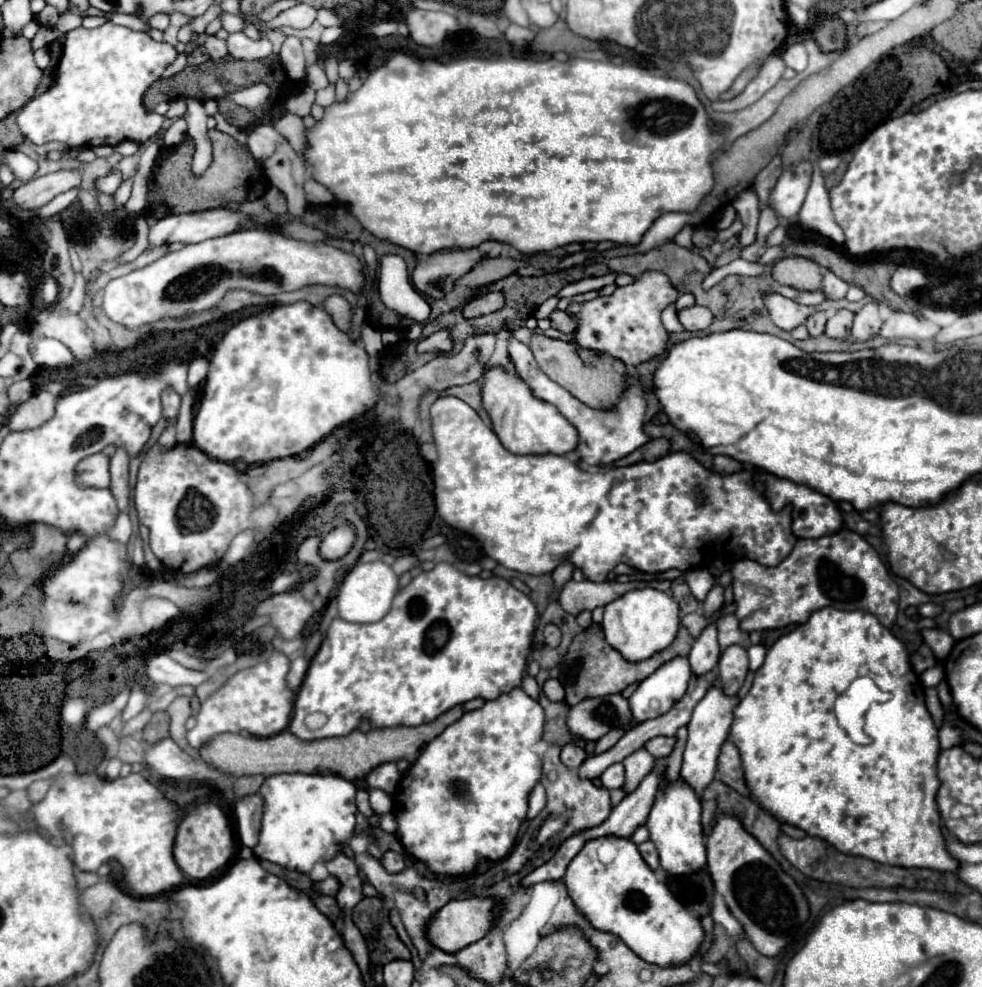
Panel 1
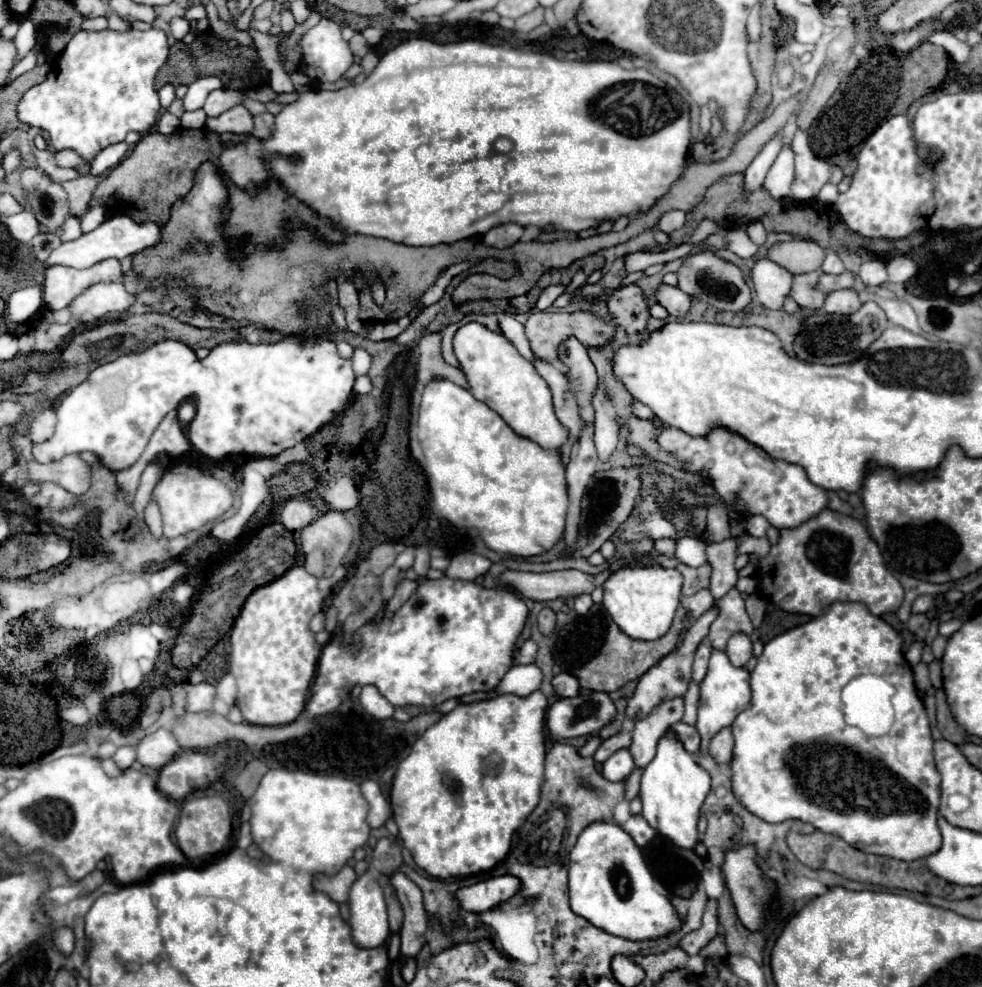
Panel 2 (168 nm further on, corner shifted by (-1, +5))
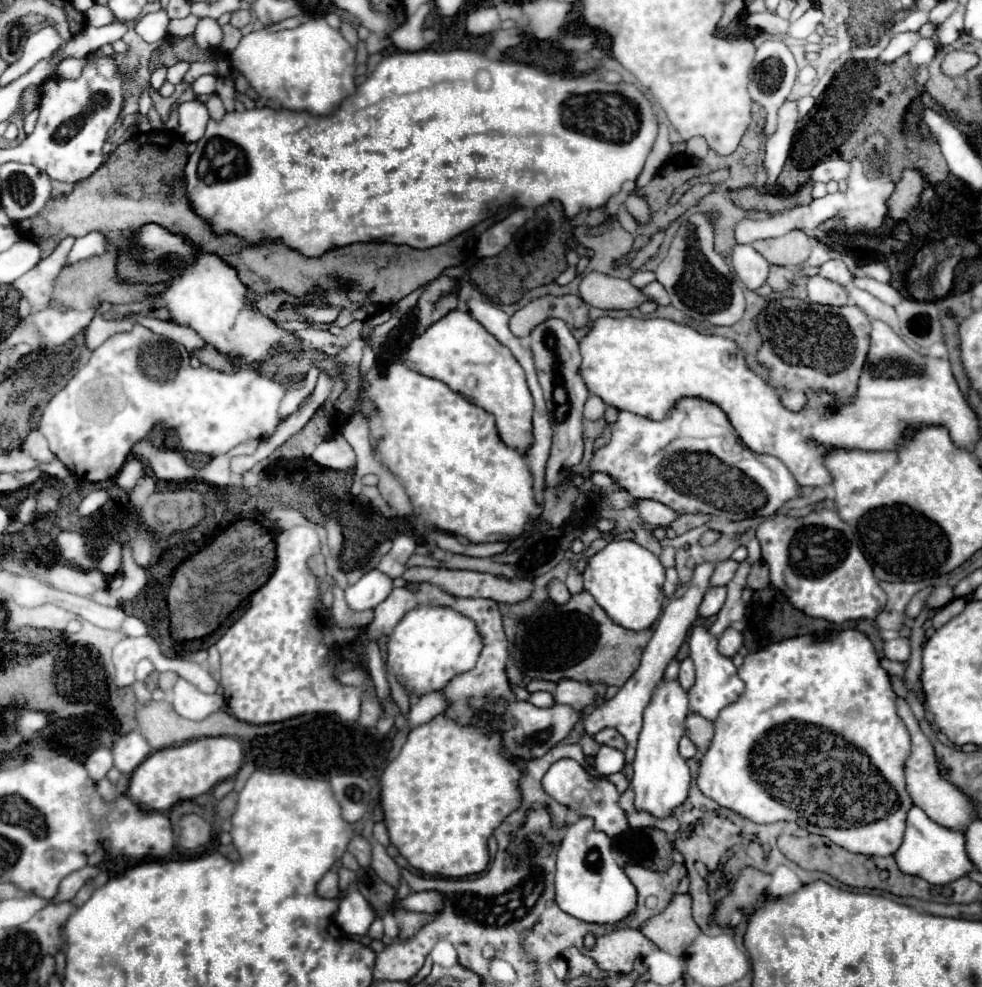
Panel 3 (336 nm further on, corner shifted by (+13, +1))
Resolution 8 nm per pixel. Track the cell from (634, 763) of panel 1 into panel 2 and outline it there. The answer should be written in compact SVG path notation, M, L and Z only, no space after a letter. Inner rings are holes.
M672 699L660 705L656 713L644 717L644 721L634 721L632 729L632 745L630 753L634 757L636 767L644 769L656 755L656 745L660 737L668 731L668 727L676 721L680 721L684 715L684 701Z

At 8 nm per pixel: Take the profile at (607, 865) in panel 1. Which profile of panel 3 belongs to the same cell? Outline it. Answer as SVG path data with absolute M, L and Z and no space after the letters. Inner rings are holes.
M580 817L566 825L556 863L556 903L562 911L586 923L618 923L634 913L634 885L612 857L612 841L606 833L594 829L590 817Z

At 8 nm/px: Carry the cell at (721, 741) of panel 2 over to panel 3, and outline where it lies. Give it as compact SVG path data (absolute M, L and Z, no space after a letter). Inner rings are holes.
M688 713L686 727L688 727L688 737L692 739L692 743L698 747L700 753L704 753L710 745L710 737L714 735L714 725L698 713Z

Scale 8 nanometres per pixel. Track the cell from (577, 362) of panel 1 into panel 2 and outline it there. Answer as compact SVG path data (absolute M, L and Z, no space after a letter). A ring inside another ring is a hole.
M534 311L526 321L526 337L534 355L542 361L558 361L558 347L564 339L576 337L586 349L604 347L614 339L614 327L590 313L560 313L560 311Z

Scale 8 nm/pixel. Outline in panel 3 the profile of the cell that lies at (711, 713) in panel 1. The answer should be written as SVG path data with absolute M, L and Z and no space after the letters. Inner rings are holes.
M696 625L692 629L688 645L690 645L690 659L694 661L694 667L696 667L696 683L688 691L690 713L700 713L702 717L714 721L726 705L734 703L740 697L744 683L738 677L738 671L732 659L718 653L718 637L714 637L706 625Z

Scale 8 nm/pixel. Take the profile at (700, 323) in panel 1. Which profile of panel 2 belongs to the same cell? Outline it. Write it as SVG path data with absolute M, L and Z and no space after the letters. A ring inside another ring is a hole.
M662 285L662 287L658 289L658 303L662 303L672 317L684 317L684 315L690 311L692 297L688 297L688 295L686 295L684 291L680 291L678 287Z

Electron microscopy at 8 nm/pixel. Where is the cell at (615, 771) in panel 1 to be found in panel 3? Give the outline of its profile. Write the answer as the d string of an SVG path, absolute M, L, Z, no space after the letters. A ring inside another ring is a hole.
M602 745L600 751L596 753L596 769L600 775L608 777L612 773L618 773L622 771L622 767L626 765L626 759L624 759L624 753L614 749L614 747L608 747L608 745Z

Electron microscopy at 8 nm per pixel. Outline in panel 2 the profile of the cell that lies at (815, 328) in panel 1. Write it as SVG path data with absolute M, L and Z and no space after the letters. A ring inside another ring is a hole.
M804 273L804 275L796 275L794 283L792 283L792 293L790 297L804 309L812 309L812 311L820 311L824 305L826 295L820 293L816 289L816 281L818 281L820 273Z

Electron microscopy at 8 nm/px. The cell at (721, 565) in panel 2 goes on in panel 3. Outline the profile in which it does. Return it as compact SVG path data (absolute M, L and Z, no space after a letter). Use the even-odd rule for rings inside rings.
M726 559L726 561L718 563L718 567L716 567L716 571L710 579L710 585L726 585L734 577L736 569L738 569L738 563L732 561L732 559Z

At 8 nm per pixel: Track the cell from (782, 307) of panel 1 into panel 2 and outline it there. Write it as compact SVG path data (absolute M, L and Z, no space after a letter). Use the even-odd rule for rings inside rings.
M760 259L752 269L752 281L758 299L766 309L784 309L784 301L792 289L792 275L784 267L770 259Z

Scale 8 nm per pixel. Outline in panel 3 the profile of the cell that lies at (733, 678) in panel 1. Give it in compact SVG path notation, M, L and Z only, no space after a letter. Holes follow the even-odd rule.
M728 627L728 629L722 633L722 637L720 637L720 647L718 647L718 651L720 651L722 655L726 655L726 657L734 657L734 653L738 653L740 647L742 647L742 633L736 631L736 629L732 629L732 627Z

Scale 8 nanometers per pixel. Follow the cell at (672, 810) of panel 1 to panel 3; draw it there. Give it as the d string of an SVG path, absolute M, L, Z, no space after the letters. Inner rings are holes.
M660 679L654 687L648 707L644 709L644 727L638 737L636 757L634 757L634 775L630 787L636 793L636 807L648 811L654 817L668 817L678 805L688 797L690 789L690 769L678 751L678 741L682 737L682 721L688 715L688 695L680 687L678 679Z

